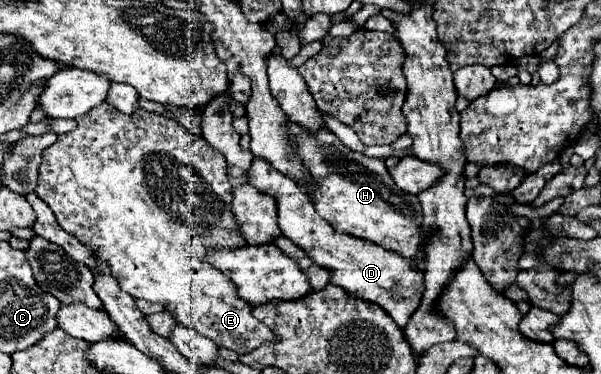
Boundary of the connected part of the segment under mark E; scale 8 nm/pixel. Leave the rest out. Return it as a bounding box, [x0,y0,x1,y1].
[35,102,277,354]

